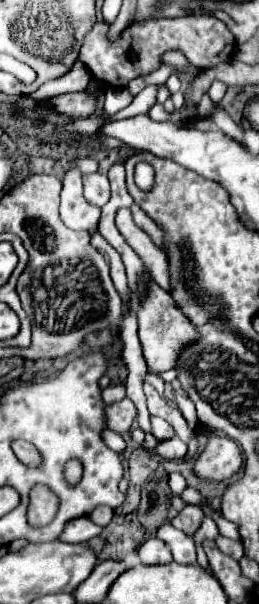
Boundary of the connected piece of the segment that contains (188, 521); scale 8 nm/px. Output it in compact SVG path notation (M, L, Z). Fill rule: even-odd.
M185 505L183 511L179 511L169 523L181 531L185 531L189 537L193 537L203 521L203 511L197 505Z

